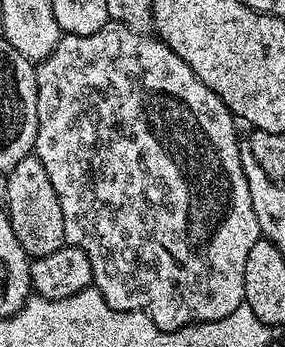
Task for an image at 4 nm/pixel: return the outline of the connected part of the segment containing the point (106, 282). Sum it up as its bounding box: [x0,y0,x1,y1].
[34,20,262,330]

